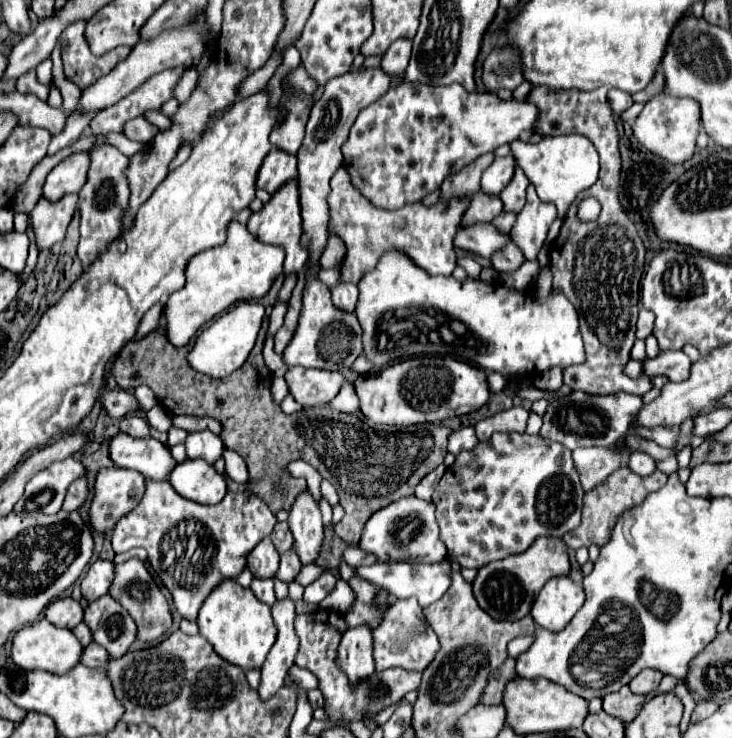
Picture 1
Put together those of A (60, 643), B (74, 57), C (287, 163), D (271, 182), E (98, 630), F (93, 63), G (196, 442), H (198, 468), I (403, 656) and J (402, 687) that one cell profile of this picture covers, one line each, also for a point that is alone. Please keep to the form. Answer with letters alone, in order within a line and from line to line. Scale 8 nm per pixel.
A
B F
C D
E
G
H
I
J

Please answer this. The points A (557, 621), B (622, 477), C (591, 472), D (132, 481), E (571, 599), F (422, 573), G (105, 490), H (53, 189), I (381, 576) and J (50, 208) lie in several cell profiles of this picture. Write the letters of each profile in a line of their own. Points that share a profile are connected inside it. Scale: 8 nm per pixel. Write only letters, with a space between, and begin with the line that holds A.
A E
B
C
D G
F I
H
J

